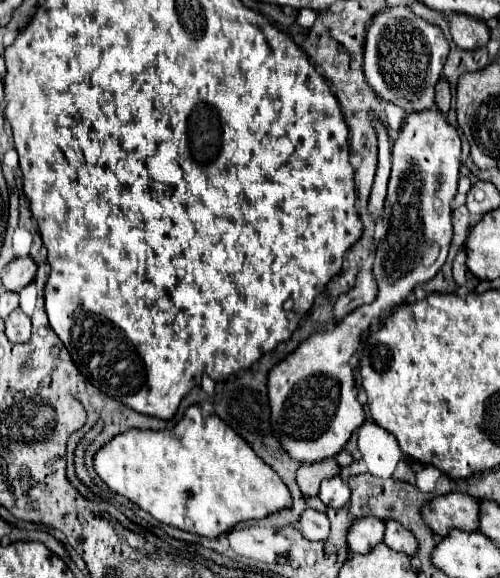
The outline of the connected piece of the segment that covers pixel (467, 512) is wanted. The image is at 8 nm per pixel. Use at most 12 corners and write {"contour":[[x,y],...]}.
{"contour":[[436,496],[420,514],[438,536],[478,528],[478,500]]}

